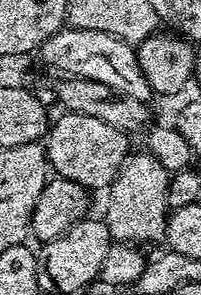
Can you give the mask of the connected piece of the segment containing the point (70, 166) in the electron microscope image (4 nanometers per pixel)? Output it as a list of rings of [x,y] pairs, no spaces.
[[[62,111],[55,121],[53,118],[44,138],[46,160],[57,176],[68,177],[91,191],[105,190],[114,182],[132,152],[126,137],[129,136],[111,121],[98,119],[96,115]]]

